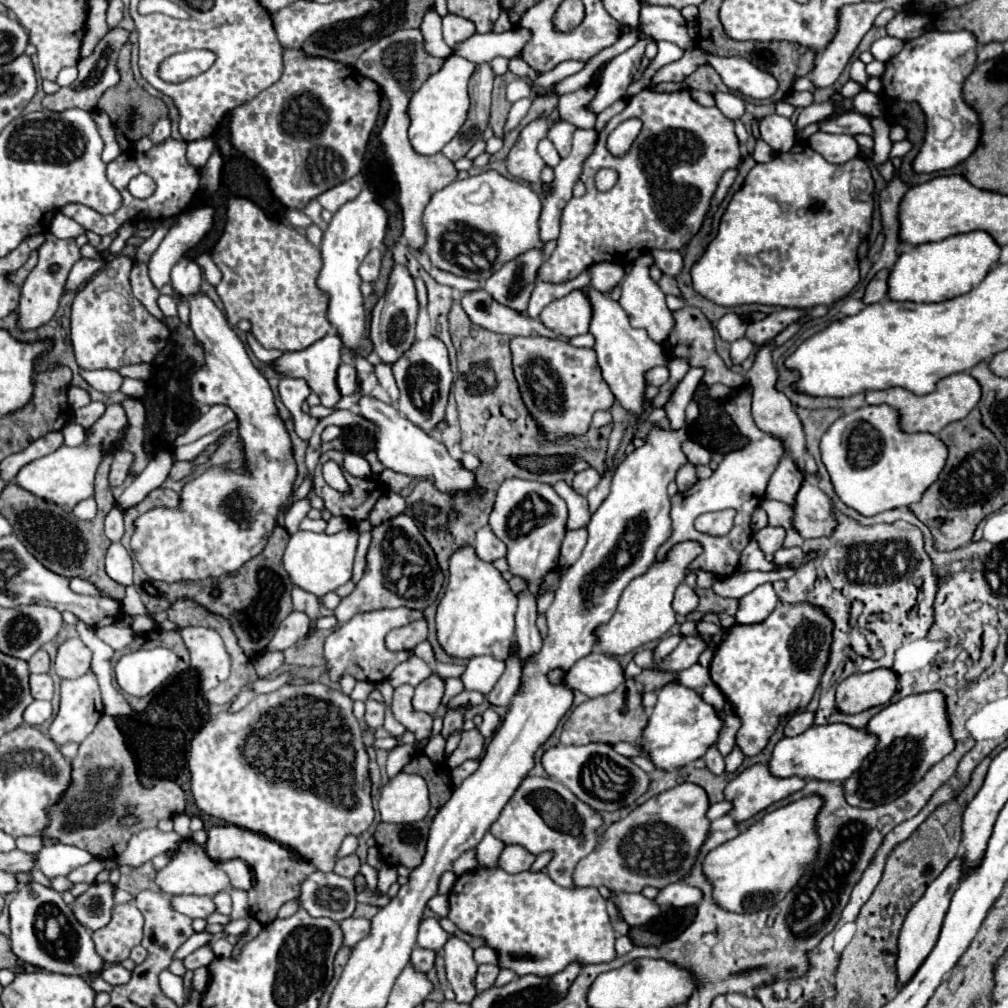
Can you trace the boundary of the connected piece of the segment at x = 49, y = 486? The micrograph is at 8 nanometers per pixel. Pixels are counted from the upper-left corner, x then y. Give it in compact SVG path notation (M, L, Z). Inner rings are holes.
M120 404L108 406L106 412L100 416L100 420L92 426L92 430L82 446L76 446L76 448L62 446L54 454L32 460L18 472L16 484L20 488L32 492L38 498L50 500L54 504L60 504L66 510L72 510L80 500L90 498L94 494L94 472L96 472L104 452L114 448L114 442L118 442L122 438L124 428L126 428L126 414L124 414L122 406Z

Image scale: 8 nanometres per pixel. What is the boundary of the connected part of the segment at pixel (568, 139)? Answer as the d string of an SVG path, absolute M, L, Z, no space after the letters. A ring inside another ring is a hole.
M560 122L560 124L554 124L548 132L548 138L552 140L552 144L556 146L560 158L568 156L570 152L570 144L572 144L572 134L574 134L576 126L570 124L570 122Z

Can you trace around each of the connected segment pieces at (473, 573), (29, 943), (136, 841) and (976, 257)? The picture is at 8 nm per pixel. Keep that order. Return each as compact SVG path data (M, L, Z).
M472 546L460 548L450 560L450 582L436 612L436 632L442 650L460 660L470 660L480 654L490 654L496 660L506 660L514 640L514 614L518 598L508 588L500 572L472 552Z
M30 882L18 890L16 898L10 902L8 908L12 928L12 950L20 960L44 968L48 972L58 972L66 976L88 978L90 974L100 972L104 960L94 950L90 930L74 918L72 908L62 900L56 890L44 888L38 882Z
M158 828L138 830L132 834L126 850L118 856L116 862L118 866L142 866L162 852L178 850L180 842L182 836L176 832L160 832Z
M968 232L968 234L950 236L950 238L942 240L942 242L928 242L928 244L914 246L910 252L900 254L894 268L890 270L888 298L896 300L896 302L910 300L910 302L926 302L926 304L930 304L930 302L944 302L944 300L962 296L964 292L972 290L976 284L980 284L980 280L988 274L988 270L998 264L998 258L1000 258L1000 246L986 232Z

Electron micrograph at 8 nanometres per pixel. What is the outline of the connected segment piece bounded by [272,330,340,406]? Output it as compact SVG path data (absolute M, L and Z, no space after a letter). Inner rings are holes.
M330 330L324 338L316 340L306 350L284 352L278 360L272 362L272 368L278 374L306 380L308 386L310 386L310 390L314 394L318 394L322 406L334 406L340 400L340 392L336 392L336 364L340 364L340 338L336 336L336 332Z

